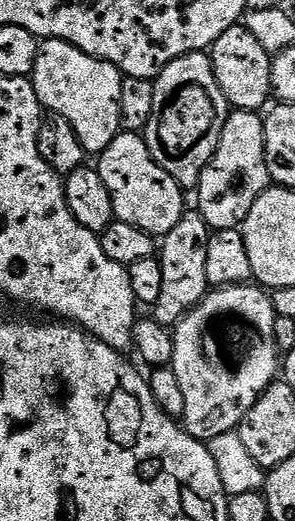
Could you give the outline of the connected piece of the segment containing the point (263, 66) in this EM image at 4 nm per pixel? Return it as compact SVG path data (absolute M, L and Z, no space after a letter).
M237 24L226 28L226 32L222 32L222 36L218 36L218 40L214 40L210 47L210 57L214 68L214 80L218 80L218 88L222 88L222 96L226 96L232 110L260 112L269 105L268 98L273 97L273 55L268 54L266 48L262 48L262 44L258 44L256 37L244 25Z

